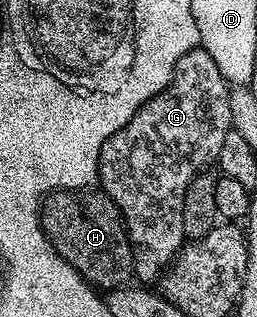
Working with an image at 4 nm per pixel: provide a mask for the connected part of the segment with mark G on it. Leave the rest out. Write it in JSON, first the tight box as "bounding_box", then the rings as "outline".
{"bounding_box":[98,47,232,285],"outline":[[[194,47],[180,61],[176,61],[174,80],[156,97],[152,97],[140,110],[100,149],[98,178],[101,190],[120,209],[126,222],[130,248],[134,251],[134,275],[142,285],[161,280],[164,272],[178,258],[184,247],[184,197],[188,185],[202,171],[217,164],[220,145],[232,130],[229,111],[231,88],[216,69],[216,61],[201,47]]]}

